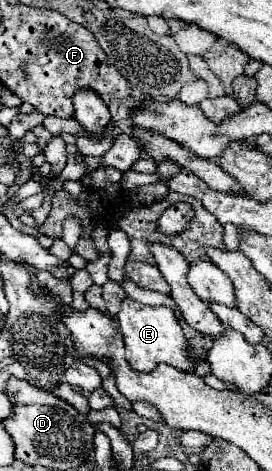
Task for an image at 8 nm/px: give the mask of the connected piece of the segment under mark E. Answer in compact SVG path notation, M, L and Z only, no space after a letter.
M122 300L120 312L116 314L116 320L120 324L124 344L126 344L126 360L128 364L138 372L150 372L156 364L164 362L178 370L190 370L196 364L188 360L186 352L186 336L182 334L182 328L176 320L176 314L168 306L146 306L136 300Z

